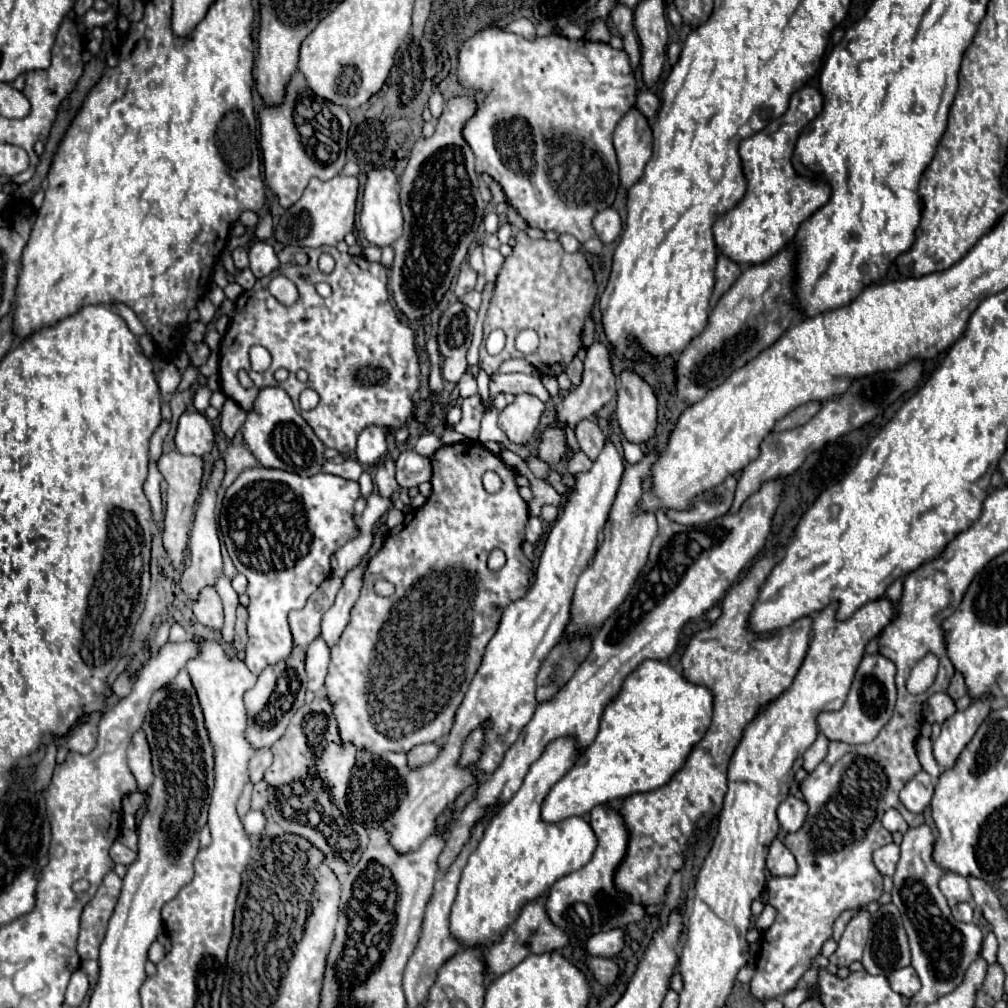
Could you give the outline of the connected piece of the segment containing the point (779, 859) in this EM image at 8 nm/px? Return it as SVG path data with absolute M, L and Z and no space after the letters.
M775 838L769 846L767 870L771 872L771 876L793 876L797 872L795 856L785 848L785 844L779 838Z

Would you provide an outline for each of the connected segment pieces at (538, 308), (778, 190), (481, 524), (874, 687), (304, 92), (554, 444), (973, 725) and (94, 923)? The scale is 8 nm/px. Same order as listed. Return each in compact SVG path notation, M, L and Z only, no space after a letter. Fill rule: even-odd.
M517 232L515 238L517 244L513 246L513 254L505 258L497 276L495 294L483 324L483 336L495 328L501 328L507 336L507 344L497 356L489 356L485 344L481 344L479 368L491 376L505 360L527 358L541 374L559 376L581 348L583 324L587 314L591 314L597 296L593 270L581 250L567 254L557 240L533 240L525 232ZM525 328L531 328L539 334L539 348L529 356L523 356L519 350L515 350L515 336Z
M805 86L793 94L785 116L773 124L773 128L779 124L777 132L771 132L767 126L765 130L761 130L741 142L739 156L741 156L741 164L743 164L743 176L747 180L747 192L733 210L729 210L723 218L719 218L713 224L713 238L715 238L719 252L723 256L727 256L729 260L733 260L735 264L763 264L765 260L769 260L771 256L781 252L785 246L789 246L793 242L793 236L795 236L797 228L801 226L801 222L805 222L813 212L817 212L829 200L831 188L825 182L813 182L813 180L801 178L795 174L795 170L791 166L791 152L795 148L795 142L797 142L801 130L821 112L821 104L823 104L823 100L821 100L819 90Z
M465 440L465 442L441 446L439 450L433 452L431 466L433 466L433 476L431 476L433 490L431 490L431 496L427 498L427 502L419 510L413 510L413 512L405 514L403 524L399 524L399 526L389 530L381 550L369 560L369 566L367 566L365 576L363 576L361 596L355 602L355 606L351 608L351 620L349 620L347 628L343 630L339 642L331 650L331 664L329 664L329 674L327 674L327 680L325 680L325 696L333 704L333 714L335 714L335 720L337 720L337 730L339 730L341 742L343 744L353 744L357 750L367 750L367 752L371 752L375 756L383 756L387 752L403 752L403 754L407 754L413 746L429 744L429 742L435 742L435 740L445 738L449 734L449 730L453 726L455 712L457 712L459 704L463 702L465 692L467 692L467 688L469 688L469 684L471 684L471 680L473 680L473 676L475 676L475 672L479 668L479 662L483 658L483 650L485 650L487 642L493 638L493 634L495 634L495 630L499 626L503 608L509 606L511 602L523 598L527 594L529 586L531 586L533 564L531 564L531 560L521 550L521 546L525 542L525 524L527 524L527 518L529 518L529 506L521 498L521 494L519 494L519 486L515 482L517 472L513 468L509 468L501 460L501 456L489 452L477 440ZM487 470L497 472L501 476L501 480L503 480L501 490L495 492L495 494L485 492L485 488L481 484L481 476ZM493 548L503 550L505 556L507 556L507 562L505 562L505 566L499 572L491 574L491 570L487 568L487 558L489 558ZM381 578L389 580L395 586L395 594L393 596L383 598L383 596L379 596L375 592L373 584L377 580L381 580Z
M865 654L845 700L845 706L837 712L821 712L817 718L819 730L825 732L829 740L839 740L845 744L865 744L871 742L877 732L889 722L897 700L895 688L895 664L881 654Z
M301 72L291 76L281 106L263 106L259 110L259 124L265 184L277 194L283 208L293 206L301 198L309 178L317 176L321 180L329 180L345 166L351 118L343 106L313 94Z
M557 424L547 426L545 432L541 434L539 444L537 444L537 456L541 460L545 460L547 464L555 464L555 462L567 458L569 456L569 448L567 448L565 430L559 428Z
M991 696L973 698L973 702L965 710L957 710L951 718L941 724L941 734L933 742L933 754L939 766L951 768L953 760L961 754L961 748L969 744L985 716L991 712Z
M111 870L103 878L95 898L83 908L79 944L77 944L81 960L97 960L99 946L107 932L107 922L115 910L119 894L121 894L121 878Z

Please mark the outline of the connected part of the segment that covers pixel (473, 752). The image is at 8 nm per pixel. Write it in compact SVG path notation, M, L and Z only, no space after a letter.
M485 726L477 728L473 734L469 734L469 740L463 744L463 754L461 754L461 766L475 766L475 762L479 760L479 750L483 744L483 734L485 734Z

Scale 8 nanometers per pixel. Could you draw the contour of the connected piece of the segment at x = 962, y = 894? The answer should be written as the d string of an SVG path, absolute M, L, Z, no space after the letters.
M953 872L943 874L943 878L939 882L939 888L941 888L943 896L947 898L949 906L957 906L959 902L971 902L973 900L967 880L963 876L953 874Z

